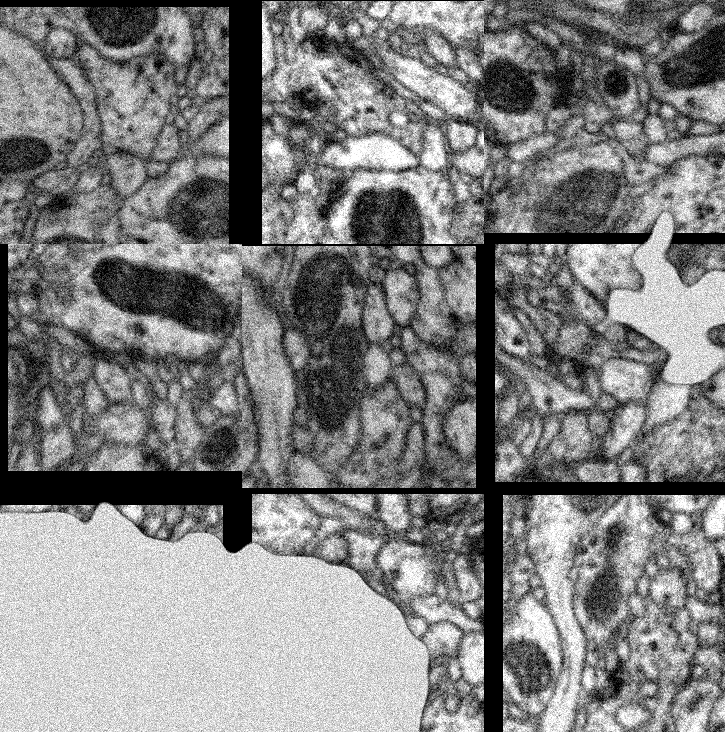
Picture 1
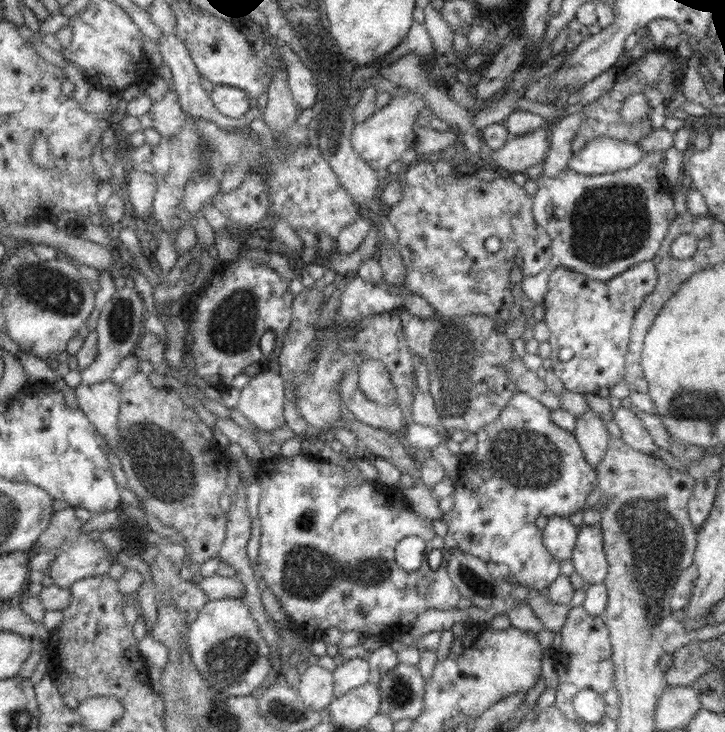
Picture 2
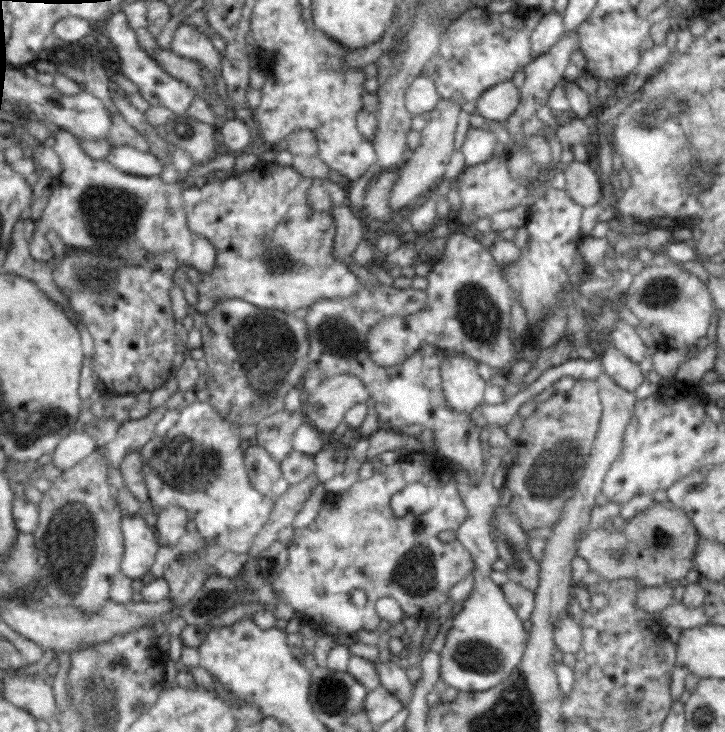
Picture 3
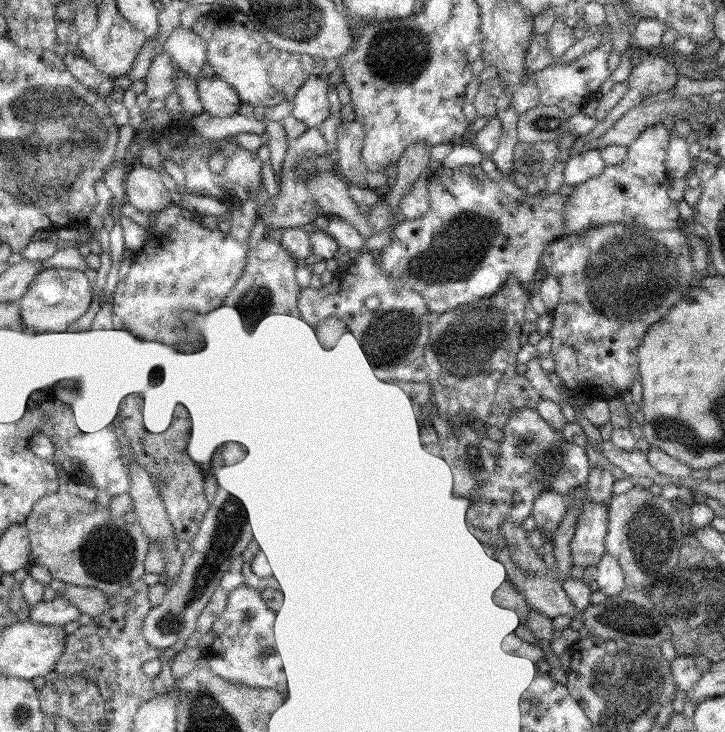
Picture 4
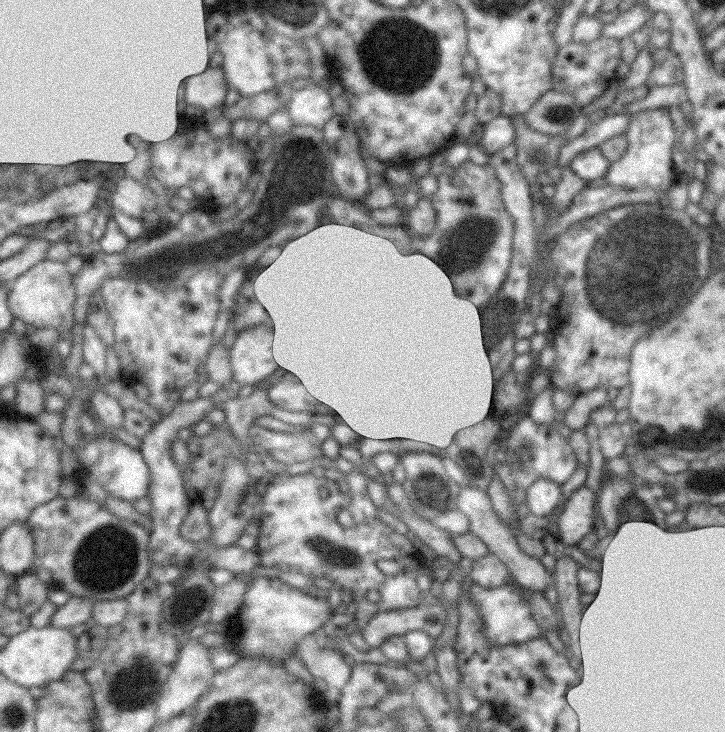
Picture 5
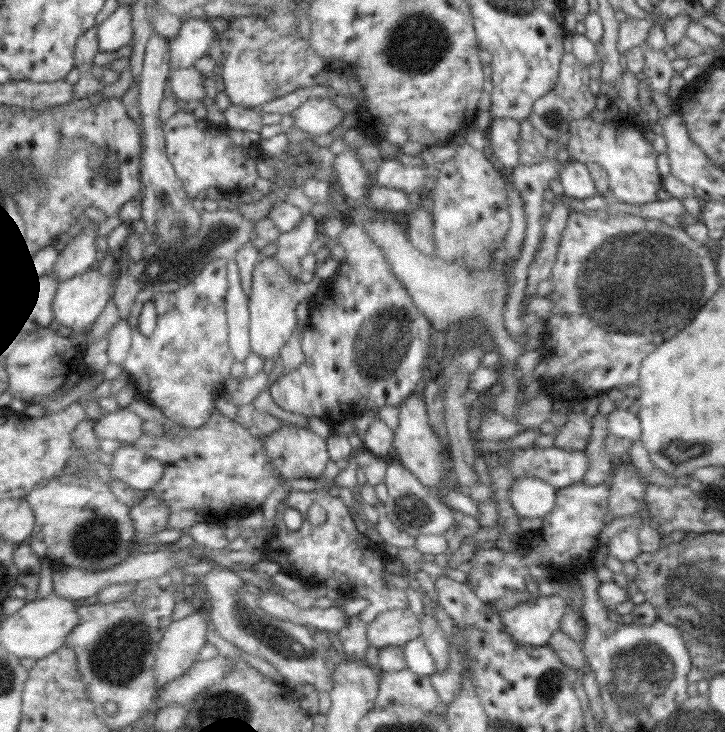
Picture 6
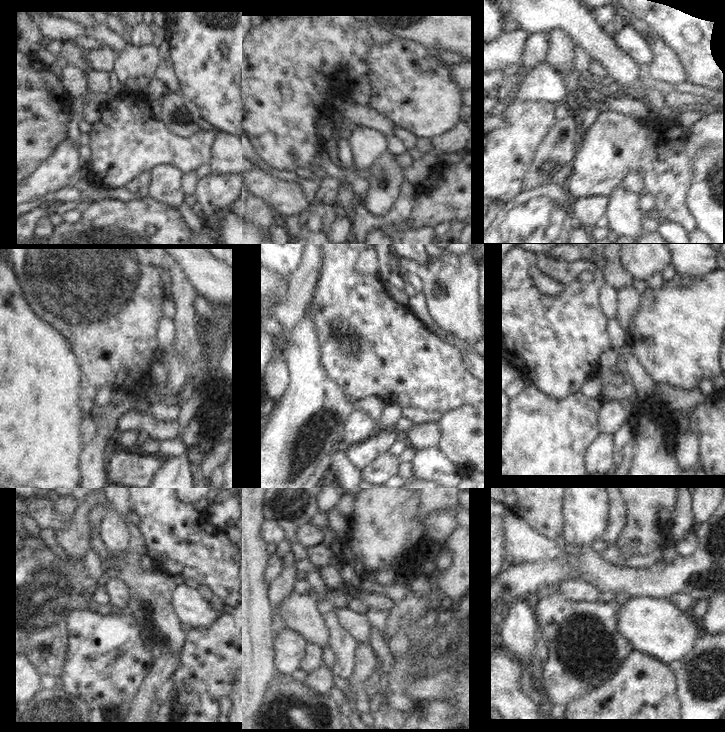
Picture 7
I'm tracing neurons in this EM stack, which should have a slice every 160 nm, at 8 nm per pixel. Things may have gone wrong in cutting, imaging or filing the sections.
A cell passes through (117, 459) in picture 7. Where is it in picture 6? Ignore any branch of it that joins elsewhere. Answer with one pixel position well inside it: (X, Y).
(563, 469)

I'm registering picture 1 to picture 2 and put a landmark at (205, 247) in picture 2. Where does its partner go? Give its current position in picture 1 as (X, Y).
(527, 7)

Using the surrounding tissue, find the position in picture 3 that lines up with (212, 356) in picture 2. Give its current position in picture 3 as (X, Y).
(512, 356)

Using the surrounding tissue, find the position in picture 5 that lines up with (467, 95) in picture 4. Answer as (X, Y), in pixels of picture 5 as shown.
(466, 97)

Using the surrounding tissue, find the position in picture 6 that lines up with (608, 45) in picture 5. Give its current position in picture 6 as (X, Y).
(591, 68)

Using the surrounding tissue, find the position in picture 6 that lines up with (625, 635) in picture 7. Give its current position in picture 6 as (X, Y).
(85, 632)

